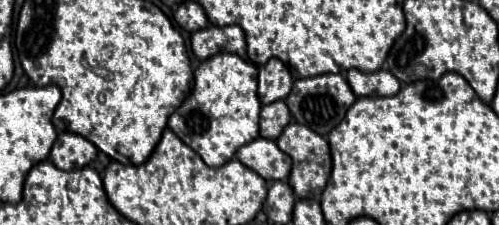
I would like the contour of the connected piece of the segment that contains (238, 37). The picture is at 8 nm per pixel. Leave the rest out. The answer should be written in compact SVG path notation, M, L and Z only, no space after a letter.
M235 24L225 28L207 26L203 30L193 32L191 48L193 48L193 54L201 60L219 52L231 52L231 54L239 54L241 58L247 58L243 30Z

